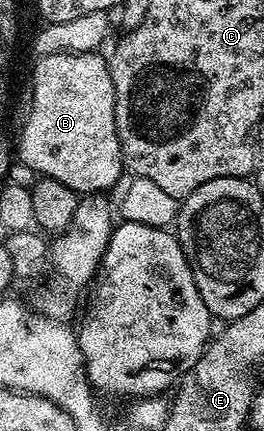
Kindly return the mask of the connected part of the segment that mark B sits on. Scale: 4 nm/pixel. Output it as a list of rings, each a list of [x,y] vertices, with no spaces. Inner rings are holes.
[[[98,51],[92,52],[65,52],[59,54],[52,54],[49,58],[41,58],[40,60],[34,61],[33,67],[35,69],[31,72],[31,109],[27,112],[27,121],[23,124],[23,129],[19,132],[19,148],[17,144],[17,160],[21,163],[24,163],[25,166],[31,167],[36,174],[40,177],[46,178],[48,180],[56,180],[65,185],[69,190],[78,192],[80,194],[107,194],[107,191],[114,186],[115,183],[119,180],[119,175],[124,175],[125,169],[123,167],[123,151],[119,145],[119,139],[117,138],[117,122],[115,121],[115,91],[113,90],[113,78],[111,77],[111,66],[106,55],[101,55]]]

